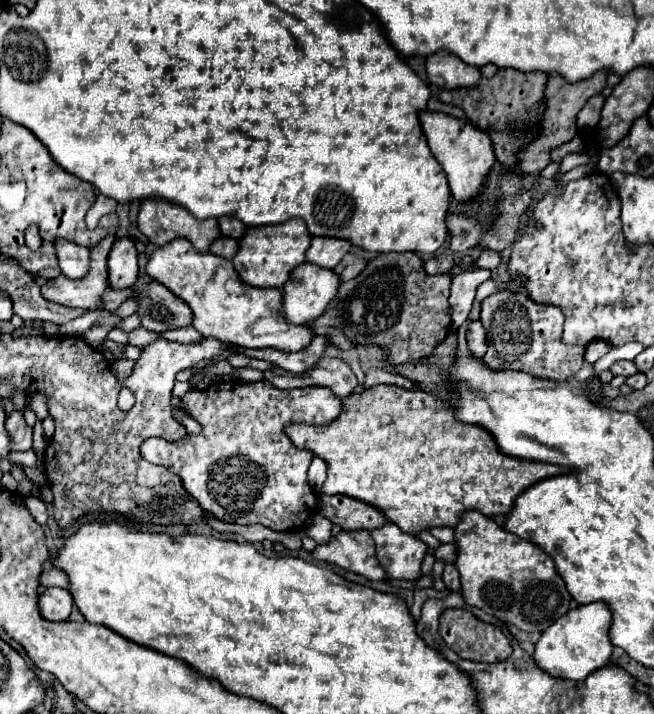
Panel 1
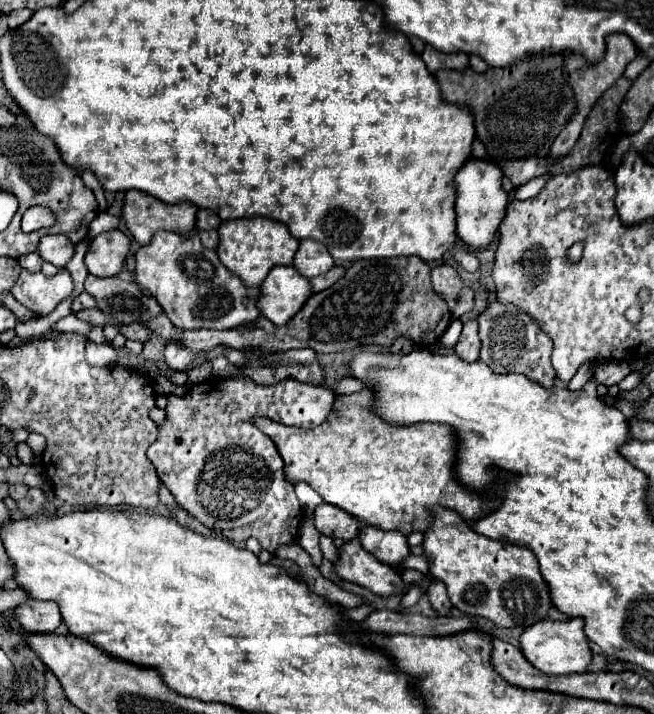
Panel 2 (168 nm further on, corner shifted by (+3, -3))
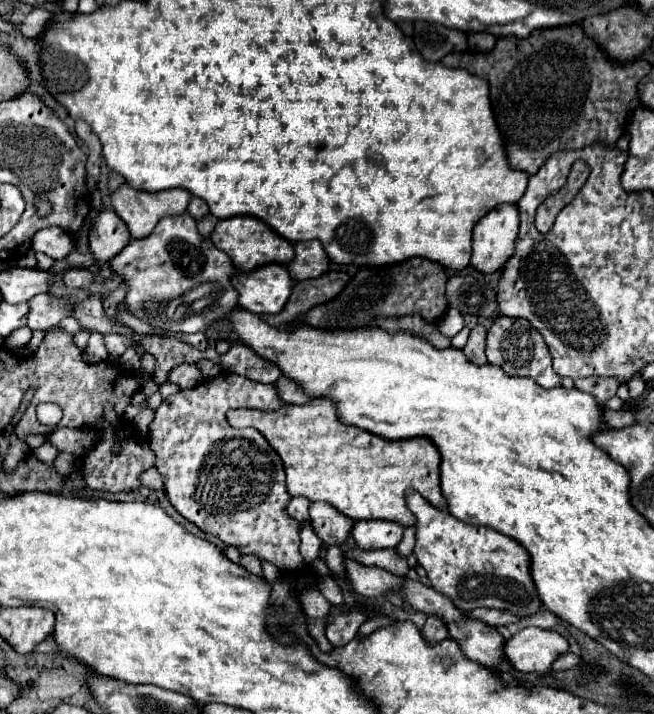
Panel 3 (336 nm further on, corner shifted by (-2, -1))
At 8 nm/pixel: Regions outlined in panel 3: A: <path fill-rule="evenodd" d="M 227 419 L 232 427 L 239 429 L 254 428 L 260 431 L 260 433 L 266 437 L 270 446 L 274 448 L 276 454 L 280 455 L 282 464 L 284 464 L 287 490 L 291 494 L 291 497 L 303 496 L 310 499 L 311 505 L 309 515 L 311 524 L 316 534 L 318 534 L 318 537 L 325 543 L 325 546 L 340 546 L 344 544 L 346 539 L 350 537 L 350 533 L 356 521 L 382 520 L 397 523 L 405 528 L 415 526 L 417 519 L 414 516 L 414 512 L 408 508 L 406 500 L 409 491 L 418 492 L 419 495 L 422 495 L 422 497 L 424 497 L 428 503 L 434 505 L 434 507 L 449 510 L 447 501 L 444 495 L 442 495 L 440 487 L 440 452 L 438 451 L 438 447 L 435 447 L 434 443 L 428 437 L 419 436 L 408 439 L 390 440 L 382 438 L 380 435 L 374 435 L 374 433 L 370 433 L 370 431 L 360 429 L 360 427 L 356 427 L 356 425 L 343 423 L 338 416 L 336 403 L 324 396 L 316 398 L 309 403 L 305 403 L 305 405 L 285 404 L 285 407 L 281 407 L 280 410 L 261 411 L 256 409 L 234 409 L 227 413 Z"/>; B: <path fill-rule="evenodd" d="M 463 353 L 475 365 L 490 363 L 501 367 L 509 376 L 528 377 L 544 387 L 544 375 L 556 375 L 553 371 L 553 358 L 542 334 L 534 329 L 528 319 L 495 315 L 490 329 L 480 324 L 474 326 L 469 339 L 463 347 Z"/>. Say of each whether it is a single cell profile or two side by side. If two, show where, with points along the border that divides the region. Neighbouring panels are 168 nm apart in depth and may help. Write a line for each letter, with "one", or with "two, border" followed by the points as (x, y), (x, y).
A: two, border (311, 502), (322, 501), (330, 504), (346, 514), (354, 522)
B: two, border (487, 331), (484, 350), (487, 362)

